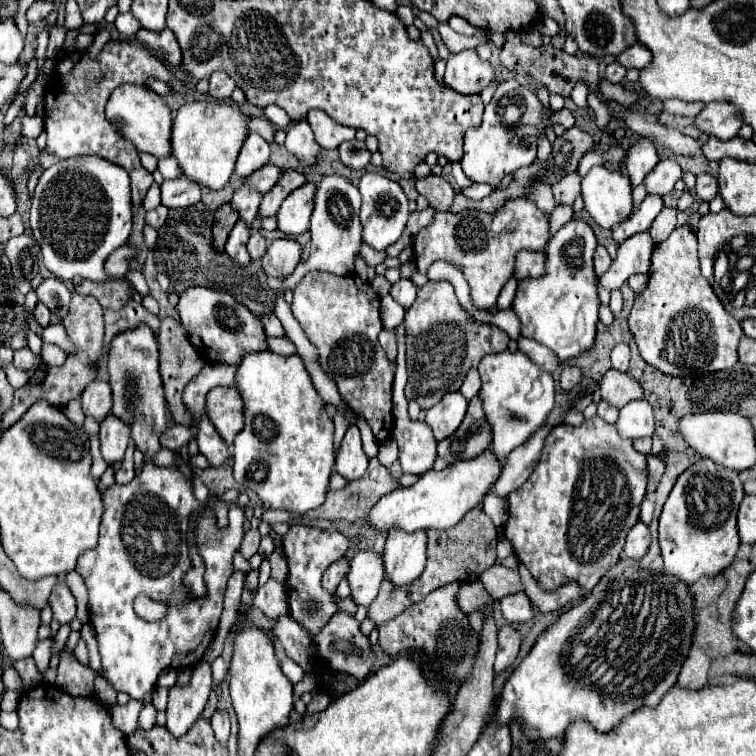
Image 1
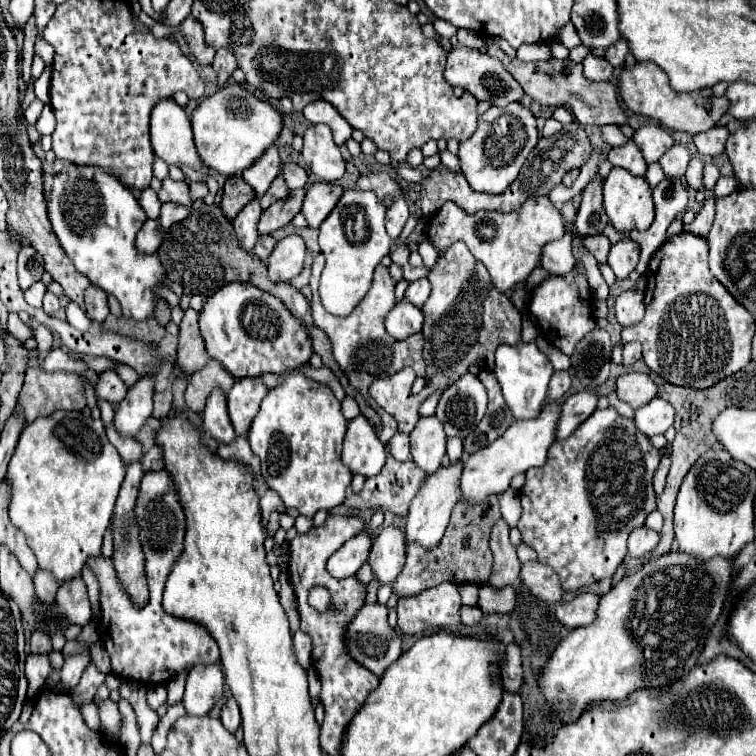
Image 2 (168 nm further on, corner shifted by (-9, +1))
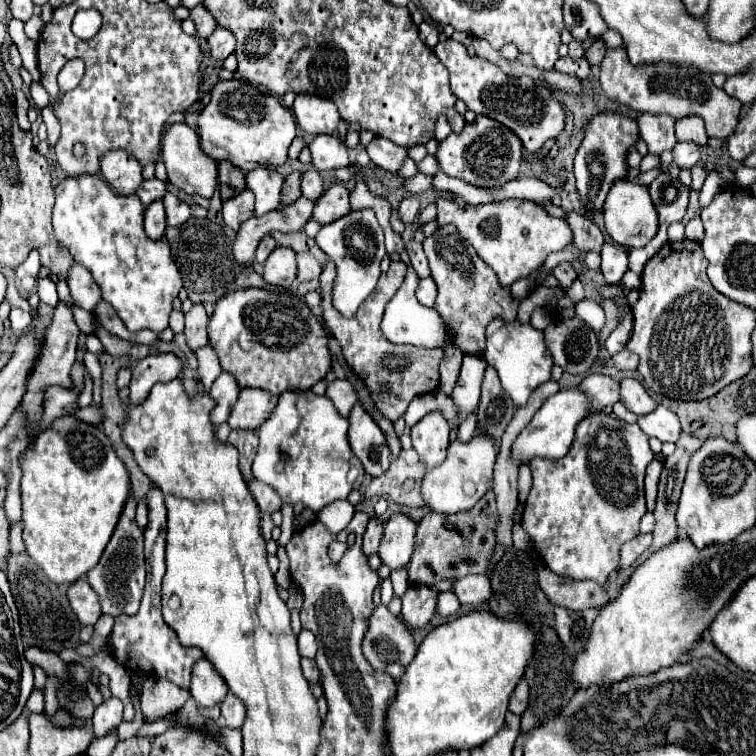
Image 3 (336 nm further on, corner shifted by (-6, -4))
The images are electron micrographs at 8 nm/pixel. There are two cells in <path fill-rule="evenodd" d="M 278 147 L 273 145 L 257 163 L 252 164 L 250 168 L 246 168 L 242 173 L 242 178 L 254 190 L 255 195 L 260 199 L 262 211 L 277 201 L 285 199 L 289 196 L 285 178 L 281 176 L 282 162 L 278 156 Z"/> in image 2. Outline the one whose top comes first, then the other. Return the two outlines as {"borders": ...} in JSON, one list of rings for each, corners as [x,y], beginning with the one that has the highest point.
{"borders":[[[[273,145],[257,163],[252,164],[250,168],[246,168],[242,173],[242,178],[254,190],[256,197],[266,195],[267,190],[277,176],[281,175],[282,162],[278,156],[278,147]]],[[[281,175],[277,176],[267,190],[266,195],[259,198],[262,211],[268,209],[273,202],[285,199],[286,196],[289,196],[289,192],[291,191],[285,182],[285,178]]]]}

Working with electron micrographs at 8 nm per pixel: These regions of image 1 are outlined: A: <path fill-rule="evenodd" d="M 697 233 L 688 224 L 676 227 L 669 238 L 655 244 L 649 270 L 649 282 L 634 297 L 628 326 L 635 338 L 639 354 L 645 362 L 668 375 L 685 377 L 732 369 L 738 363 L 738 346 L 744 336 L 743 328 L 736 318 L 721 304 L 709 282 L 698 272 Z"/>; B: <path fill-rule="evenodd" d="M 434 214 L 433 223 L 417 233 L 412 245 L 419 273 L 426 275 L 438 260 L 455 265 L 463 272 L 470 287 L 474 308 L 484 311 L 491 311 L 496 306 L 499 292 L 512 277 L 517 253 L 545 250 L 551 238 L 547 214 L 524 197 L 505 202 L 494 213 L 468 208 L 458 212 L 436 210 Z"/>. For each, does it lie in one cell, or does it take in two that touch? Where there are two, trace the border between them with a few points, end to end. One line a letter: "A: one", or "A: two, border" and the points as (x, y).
A: one
B: one

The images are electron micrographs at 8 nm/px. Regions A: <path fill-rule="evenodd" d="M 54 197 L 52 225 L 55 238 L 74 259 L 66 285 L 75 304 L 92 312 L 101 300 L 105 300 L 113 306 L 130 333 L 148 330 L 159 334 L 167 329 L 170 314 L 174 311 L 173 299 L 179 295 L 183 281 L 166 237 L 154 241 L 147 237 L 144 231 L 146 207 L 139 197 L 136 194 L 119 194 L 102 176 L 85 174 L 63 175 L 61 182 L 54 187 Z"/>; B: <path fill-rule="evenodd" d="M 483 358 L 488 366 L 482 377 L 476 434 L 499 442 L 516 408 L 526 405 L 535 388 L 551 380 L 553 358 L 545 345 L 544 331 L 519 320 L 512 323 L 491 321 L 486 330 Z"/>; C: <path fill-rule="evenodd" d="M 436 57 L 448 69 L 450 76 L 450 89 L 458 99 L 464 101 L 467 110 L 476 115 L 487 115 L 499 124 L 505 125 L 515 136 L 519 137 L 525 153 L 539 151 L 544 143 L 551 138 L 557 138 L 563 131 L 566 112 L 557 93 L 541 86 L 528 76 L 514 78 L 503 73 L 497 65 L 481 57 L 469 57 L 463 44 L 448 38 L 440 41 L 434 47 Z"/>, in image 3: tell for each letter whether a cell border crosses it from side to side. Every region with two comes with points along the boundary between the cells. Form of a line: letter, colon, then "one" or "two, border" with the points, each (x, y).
A: two, border (74, 262), (77, 261), (90, 273), (100, 289), (102, 299)
B: two, border (488, 365), (495, 371), (505, 394), (516, 407)
C: one

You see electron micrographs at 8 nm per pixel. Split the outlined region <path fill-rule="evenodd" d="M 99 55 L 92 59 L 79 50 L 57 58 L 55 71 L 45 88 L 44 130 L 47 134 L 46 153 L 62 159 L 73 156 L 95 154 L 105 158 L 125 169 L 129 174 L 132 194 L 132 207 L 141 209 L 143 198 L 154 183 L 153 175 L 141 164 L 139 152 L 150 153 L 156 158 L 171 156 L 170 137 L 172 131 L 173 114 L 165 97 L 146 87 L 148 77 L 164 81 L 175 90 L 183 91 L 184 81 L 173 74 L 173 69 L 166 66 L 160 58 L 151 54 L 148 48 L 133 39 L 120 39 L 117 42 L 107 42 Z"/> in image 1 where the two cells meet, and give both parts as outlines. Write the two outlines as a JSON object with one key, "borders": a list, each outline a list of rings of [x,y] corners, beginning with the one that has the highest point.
{"borders":[[[[133,39],[107,42],[100,52],[94,59],[82,50],[56,59],[55,71],[50,73],[51,78],[45,88],[43,117],[47,142],[44,151],[60,160],[95,154],[125,169],[130,178],[132,207],[141,209],[143,198],[154,183],[153,175],[141,164],[139,152],[134,146],[108,123],[106,101],[113,90],[124,83],[144,85],[148,77],[153,77],[183,91],[184,81],[179,81],[181,77],[176,77],[171,67]]],[[[124,83],[110,94],[109,100],[106,101],[105,115],[108,123],[113,125],[137,152],[150,153],[156,158],[171,156],[173,114],[164,98],[147,88],[145,84]]]]}

